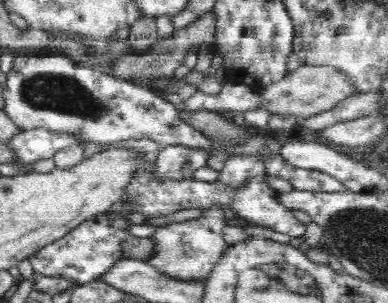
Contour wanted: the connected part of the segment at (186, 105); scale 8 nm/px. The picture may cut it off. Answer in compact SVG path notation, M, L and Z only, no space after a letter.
M225 82L218 94L206 94L201 91L194 92L187 100L179 103L176 109L179 111L214 111L222 113L226 111L250 111L260 109L262 100L260 93L247 85Z

